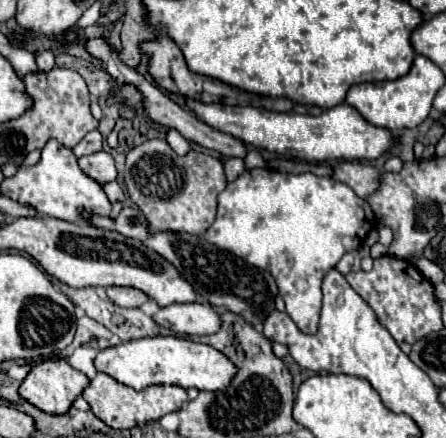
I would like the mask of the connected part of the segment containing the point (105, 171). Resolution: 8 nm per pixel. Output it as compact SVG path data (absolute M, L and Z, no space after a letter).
M104 150L80 158L78 164L80 164L82 172L86 176L90 176L92 180L96 180L100 186L104 186L108 182L114 182L116 176L118 176L116 166L114 166L114 158Z

